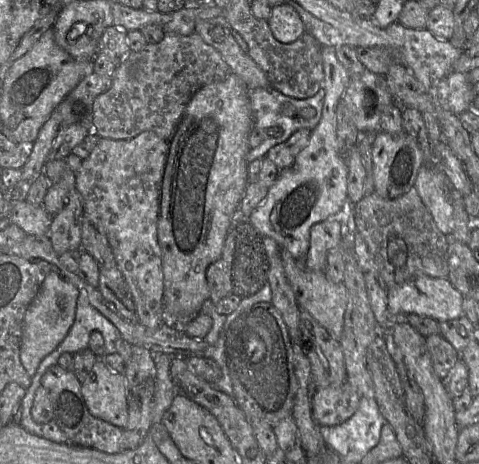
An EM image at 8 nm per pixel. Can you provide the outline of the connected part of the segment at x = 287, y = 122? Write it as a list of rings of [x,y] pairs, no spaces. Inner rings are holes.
[[[321,87],[319,91],[309,98],[295,98],[286,94],[282,94],[278,90],[268,88],[255,88],[249,91],[250,107],[252,111],[253,126],[265,131],[266,138],[255,148],[249,150],[247,155],[248,163],[255,159],[262,159],[266,157],[268,151],[275,145],[285,142],[295,131],[306,128],[313,130],[319,123],[322,115],[322,108],[324,104],[325,88]],[[290,105],[295,107],[297,111],[305,111],[308,107],[315,110],[312,118],[306,118],[302,114],[302,119],[295,121],[294,117],[289,117],[284,114],[284,107],[290,108]],[[275,129],[279,131],[275,132]]]

